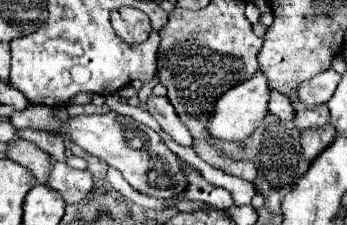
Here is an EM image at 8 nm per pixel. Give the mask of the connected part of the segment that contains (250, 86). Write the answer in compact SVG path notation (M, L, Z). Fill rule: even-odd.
M256 72L256 76L252 76L250 80L230 88L216 102L216 108L214 108L212 118L208 122L210 136L216 140L228 140L228 142L246 140L258 128L258 124L264 120L264 116L268 114L268 90L270 90L268 80L264 80L262 72Z

